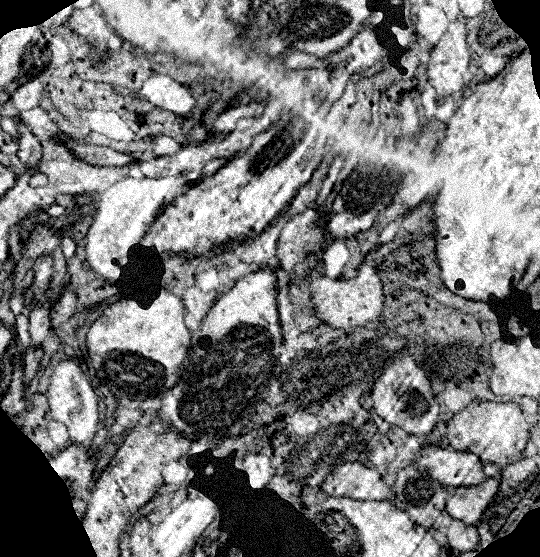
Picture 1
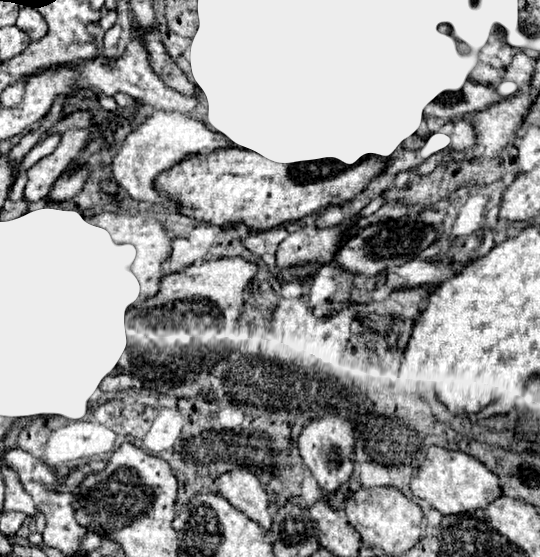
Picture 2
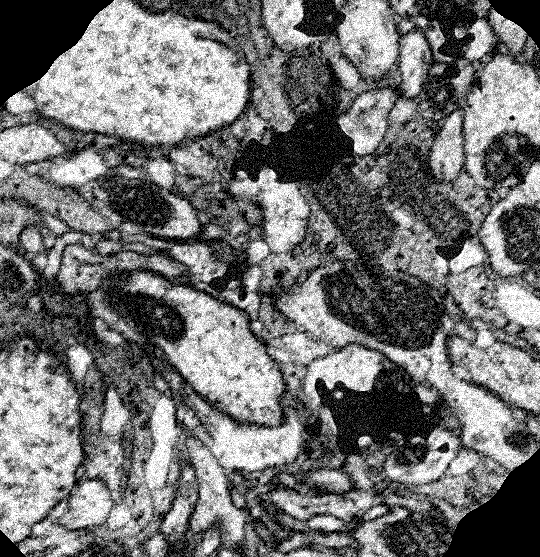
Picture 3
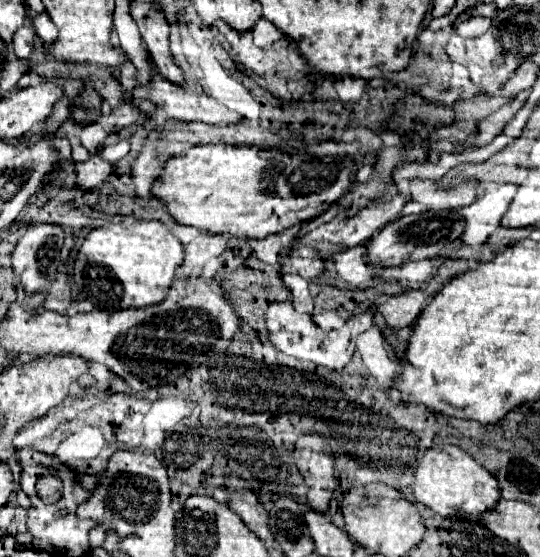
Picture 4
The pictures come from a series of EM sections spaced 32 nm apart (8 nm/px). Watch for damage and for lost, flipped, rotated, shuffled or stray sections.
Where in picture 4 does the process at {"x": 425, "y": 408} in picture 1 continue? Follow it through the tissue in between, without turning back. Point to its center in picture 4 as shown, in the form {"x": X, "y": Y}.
{"x": 317, "y": 466}

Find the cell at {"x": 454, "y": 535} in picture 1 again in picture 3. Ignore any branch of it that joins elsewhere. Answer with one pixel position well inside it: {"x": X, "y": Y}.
{"x": 481, "y": 37}

